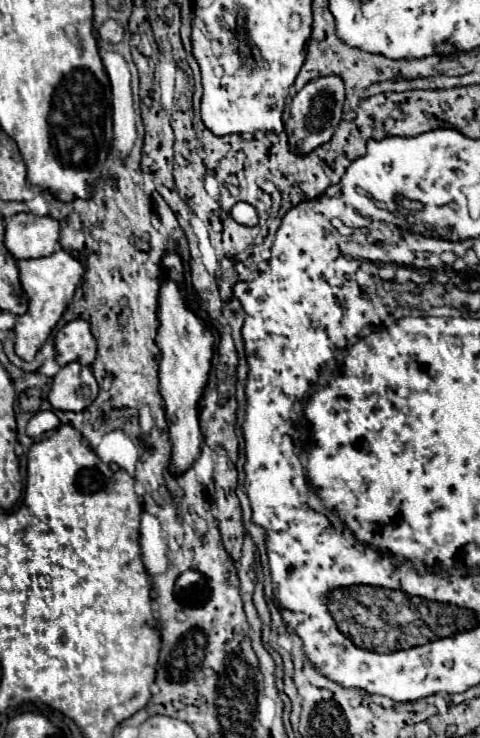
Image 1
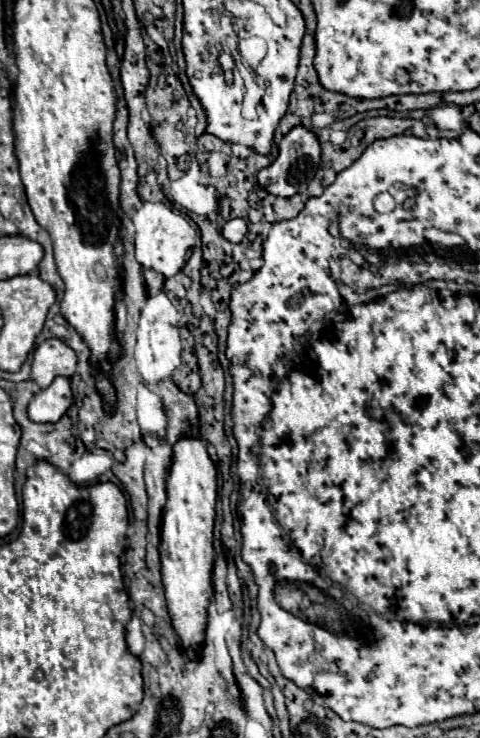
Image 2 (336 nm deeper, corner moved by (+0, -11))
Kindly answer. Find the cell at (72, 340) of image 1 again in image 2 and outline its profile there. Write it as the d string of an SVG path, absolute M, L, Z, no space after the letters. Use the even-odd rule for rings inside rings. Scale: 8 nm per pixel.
M47 339L43 341L35 353L33 353L33 367L31 367L31 379L41 387L49 387L51 381L59 375L71 377L77 367L77 355L75 351L63 343L61 339Z

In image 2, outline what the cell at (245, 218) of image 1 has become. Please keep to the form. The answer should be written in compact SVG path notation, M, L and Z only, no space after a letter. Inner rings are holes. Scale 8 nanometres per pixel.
M231 219L223 225L223 237L231 243L239 243L247 233L247 221L245 219Z

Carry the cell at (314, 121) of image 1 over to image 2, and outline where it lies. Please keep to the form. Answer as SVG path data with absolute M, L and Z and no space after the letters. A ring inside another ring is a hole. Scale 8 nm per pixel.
M297 125L281 139L277 159L269 167L265 167L257 173L257 181L265 191L269 191L277 197L291 197L295 193L305 191L309 181L315 177L319 163L321 163L321 145L319 145L317 135L311 129L307 129L305 125Z

